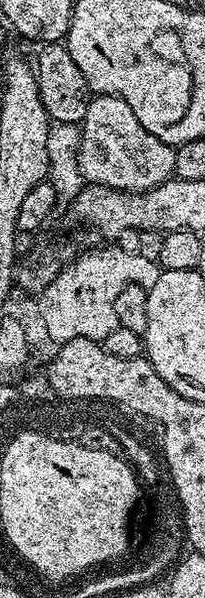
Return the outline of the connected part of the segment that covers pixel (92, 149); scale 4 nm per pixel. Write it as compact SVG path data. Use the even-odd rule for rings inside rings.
M115 94L92 97L81 129L79 170L83 173L84 183L136 194L161 186L174 175L176 147L165 144L153 136L153 132L145 132L141 120L133 116L133 108Z

